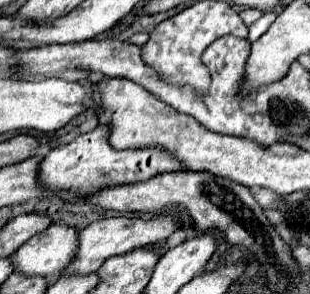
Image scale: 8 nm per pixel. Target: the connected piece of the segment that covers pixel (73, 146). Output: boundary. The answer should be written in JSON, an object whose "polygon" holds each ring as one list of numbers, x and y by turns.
{"polygon":[[97,125,93,131,81,133,65,145,53,147,41,163,41,173,39,173,41,185,49,187,51,191,59,191,59,189,75,191,75,193,79,191,77,193,79,197,87,197,103,187,147,181,157,173,185,169,185,165,175,155,171,155,165,149,159,149,159,145,117,151,109,143,109,133,111,133,109,125]]}

